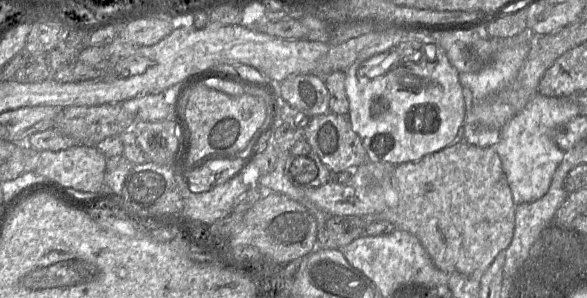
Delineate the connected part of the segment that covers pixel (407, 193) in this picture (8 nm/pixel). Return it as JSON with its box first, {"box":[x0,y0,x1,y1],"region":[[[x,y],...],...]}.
{"box":[359,141,516,282],"region":[[[459,141],[457,143],[452,143],[451,145],[449,145],[448,147],[443,148],[440,151],[437,151],[437,152],[432,153],[432,154],[428,154],[428,155],[424,156],[423,158],[421,158],[420,160],[418,160],[418,161],[411,161],[411,162],[402,163],[402,164],[399,164],[399,165],[397,165],[397,164],[383,164],[383,165],[387,166],[389,174],[391,174],[391,177],[393,177],[395,179],[396,187],[397,187],[397,190],[398,190],[398,204],[397,204],[396,207],[385,209],[384,211],[382,211],[378,214],[372,214],[370,216],[359,216],[359,217],[362,217],[363,219],[366,219],[368,224],[373,222],[373,221],[387,221],[387,222],[390,222],[390,223],[394,224],[397,229],[409,232],[410,234],[414,235],[420,241],[421,245],[426,250],[426,252],[429,255],[430,259],[432,260],[433,264],[438,269],[442,270],[443,272],[447,272],[447,273],[460,273],[460,274],[464,274],[464,275],[470,276],[470,277],[479,277],[479,282],[480,282],[480,277],[486,271],[486,269],[490,266],[490,264],[493,262],[495,257],[500,252],[505,251],[507,249],[507,247],[509,246],[509,244],[511,243],[511,240],[513,238],[513,233],[514,233],[514,227],[515,227],[516,205],[514,204],[513,197],[512,197],[512,192],[511,192],[511,189],[510,189],[509,184],[507,182],[507,178],[506,178],[505,172],[503,170],[501,160],[500,160],[498,154],[495,152],[494,148],[493,147],[479,147],[479,146],[469,144],[465,141]]]}

